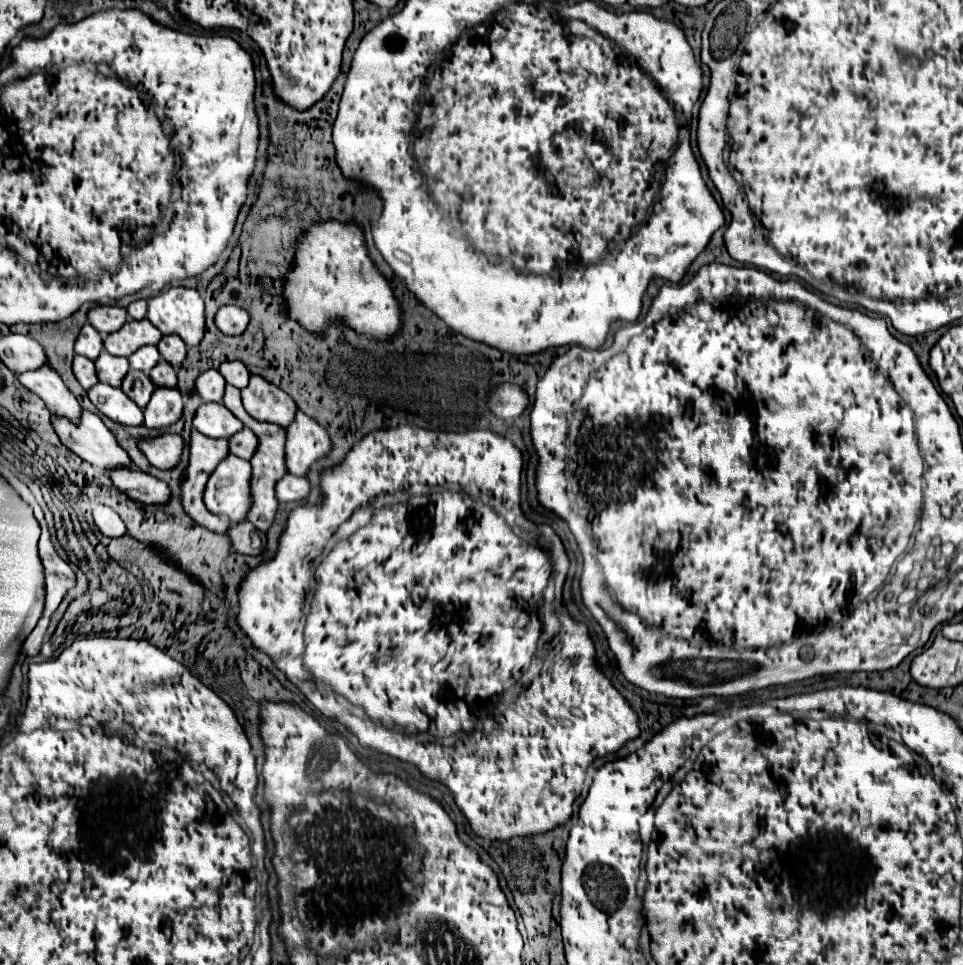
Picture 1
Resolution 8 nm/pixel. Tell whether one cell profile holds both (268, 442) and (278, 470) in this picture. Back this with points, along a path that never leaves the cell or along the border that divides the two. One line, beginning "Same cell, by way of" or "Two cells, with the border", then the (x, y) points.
Same cell, by way of (275, 455)

